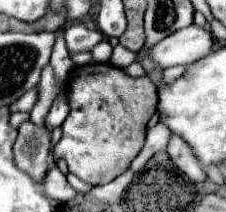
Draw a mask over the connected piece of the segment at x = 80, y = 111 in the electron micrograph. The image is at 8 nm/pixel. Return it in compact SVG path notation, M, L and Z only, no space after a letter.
M86 64L72 70L66 86L70 114L62 124L62 138L54 146L54 158L66 160L68 170L80 180L98 186L114 180L130 168L130 162L140 154L146 140L146 124L156 112L156 86L148 76L132 78L124 70L110 64Z

